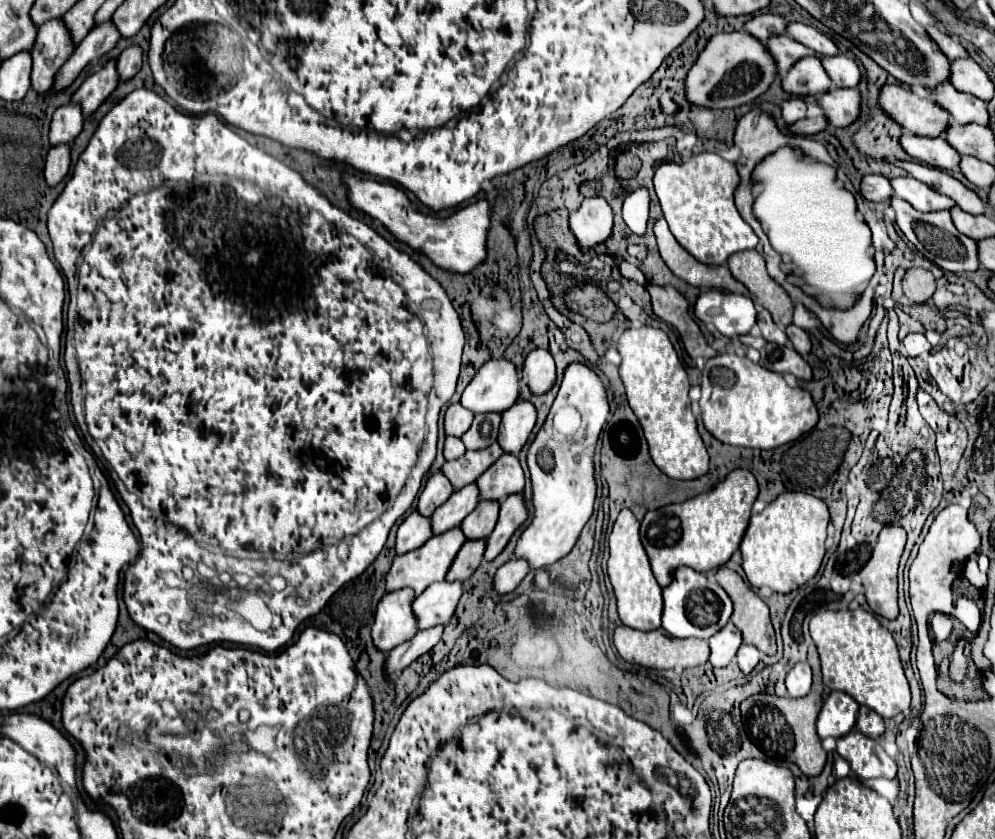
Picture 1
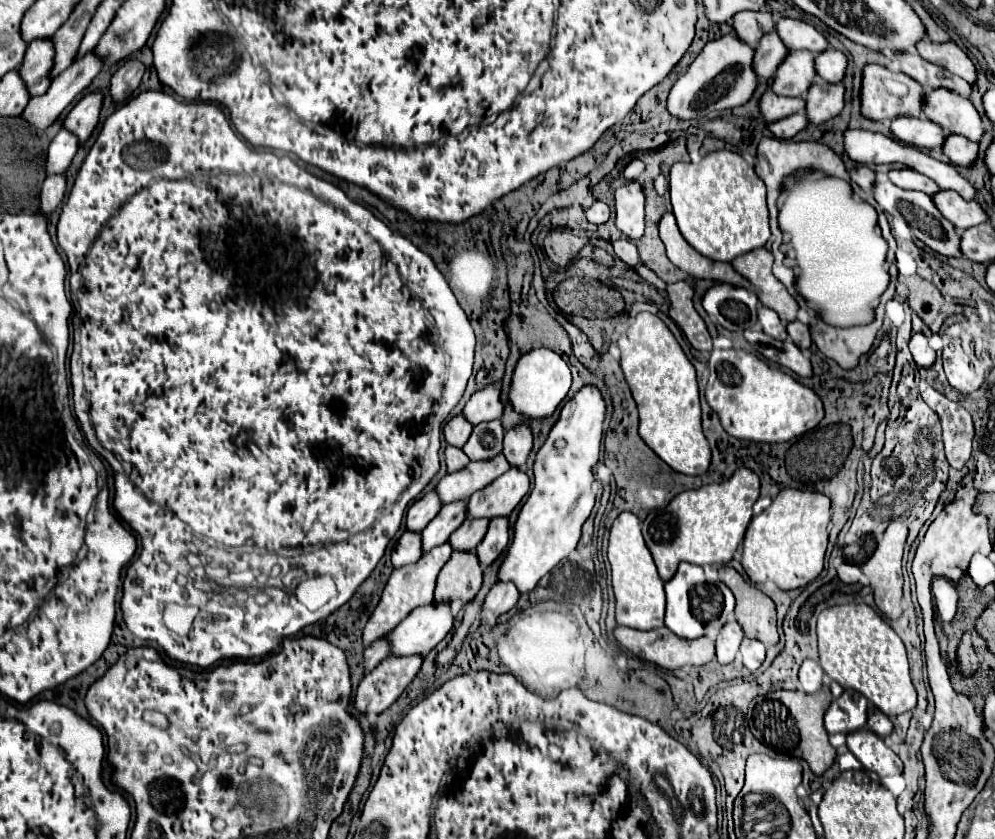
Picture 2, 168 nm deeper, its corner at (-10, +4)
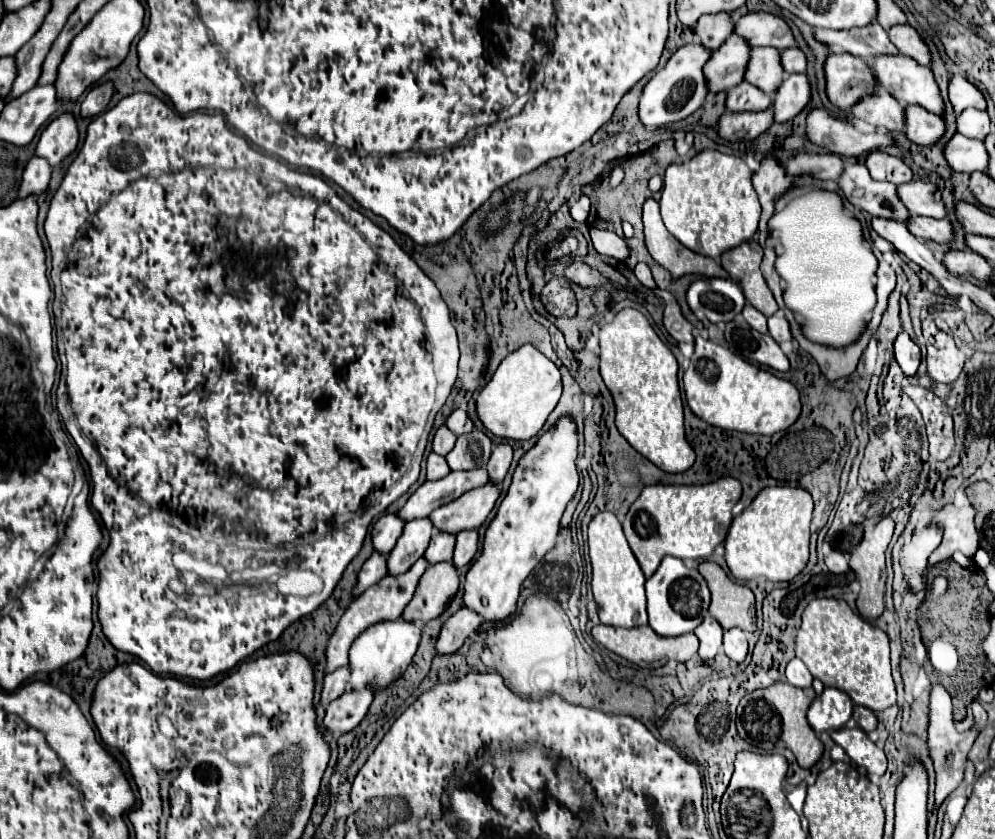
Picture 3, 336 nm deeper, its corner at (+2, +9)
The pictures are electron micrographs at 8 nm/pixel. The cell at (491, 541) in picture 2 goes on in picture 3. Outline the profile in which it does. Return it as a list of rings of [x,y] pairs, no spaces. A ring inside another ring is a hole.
[[[471,529],[471,531],[463,531],[457,535],[457,545],[455,545],[455,555],[453,555],[453,563],[457,569],[465,567],[471,563],[471,559],[475,557],[479,547],[479,531]]]

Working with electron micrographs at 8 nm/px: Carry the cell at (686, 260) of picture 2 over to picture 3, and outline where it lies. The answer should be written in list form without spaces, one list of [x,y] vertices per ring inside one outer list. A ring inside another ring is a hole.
[[[647,199],[643,205],[643,225],[645,225],[645,245],[651,257],[671,275],[675,277],[701,275],[723,279],[729,277],[729,273],[715,259],[689,251],[687,247],[679,245],[679,241],[675,241],[671,233],[667,233],[659,213],[659,203],[655,199]]]

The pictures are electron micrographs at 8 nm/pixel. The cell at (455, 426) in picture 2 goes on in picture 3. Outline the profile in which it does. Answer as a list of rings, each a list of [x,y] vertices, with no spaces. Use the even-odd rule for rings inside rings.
[[[441,425],[433,435],[433,451],[439,455],[447,455],[453,449],[455,439],[457,435],[447,425]]]

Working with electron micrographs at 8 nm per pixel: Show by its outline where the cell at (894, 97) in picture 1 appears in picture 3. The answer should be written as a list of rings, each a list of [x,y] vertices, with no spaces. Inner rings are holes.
[[[833,53],[825,63],[827,95],[841,111],[875,93],[877,77],[871,65],[849,53]]]

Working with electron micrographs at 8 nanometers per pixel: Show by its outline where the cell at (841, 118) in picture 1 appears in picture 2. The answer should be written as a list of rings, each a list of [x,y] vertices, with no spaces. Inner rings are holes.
[[[815,78],[805,104],[809,124],[823,124],[831,120],[843,110],[843,84],[831,84]]]

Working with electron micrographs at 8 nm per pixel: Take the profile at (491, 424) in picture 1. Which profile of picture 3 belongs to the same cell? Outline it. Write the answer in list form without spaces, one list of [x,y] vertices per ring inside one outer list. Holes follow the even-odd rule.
[[[471,431],[471,433],[463,433],[457,437],[455,447],[447,453],[447,463],[453,471],[467,471],[467,469],[477,469],[477,467],[485,467],[491,455],[491,439],[485,431]]]

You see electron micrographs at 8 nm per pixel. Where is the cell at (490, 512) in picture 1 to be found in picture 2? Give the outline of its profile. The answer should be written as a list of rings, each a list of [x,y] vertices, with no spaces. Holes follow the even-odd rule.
[[[467,518],[451,536],[447,542],[451,542],[451,548],[457,552],[469,552],[475,550],[475,546],[481,542],[483,534],[487,532],[489,520],[487,518],[479,518],[479,520],[471,520]]]

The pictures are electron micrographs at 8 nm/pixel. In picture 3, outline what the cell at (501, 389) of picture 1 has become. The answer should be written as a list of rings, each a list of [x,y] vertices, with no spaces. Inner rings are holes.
[[[457,407],[457,409],[447,417],[447,425],[455,431],[455,435],[469,433],[469,431],[473,429],[473,421],[469,419],[469,411],[467,411],[467,407],[465,407],[465,409]]]

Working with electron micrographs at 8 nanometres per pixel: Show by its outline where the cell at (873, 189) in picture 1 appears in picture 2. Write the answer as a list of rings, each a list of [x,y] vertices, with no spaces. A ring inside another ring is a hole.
[[[857,166],[857,168],[849,170],[849,178],[851,178],[851,182],[855,182],[865,192],[871,192],[871,188],[875,184],[875,172],[867,166]]]

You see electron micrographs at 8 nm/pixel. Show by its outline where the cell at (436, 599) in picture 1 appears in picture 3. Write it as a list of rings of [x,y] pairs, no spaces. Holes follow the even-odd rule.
[[[395,619],[395,621],[379,621],[371,625],[365,633],[361,633],[355,645],[351,645],[349,665],[353,667],[353,673],[349,687],[359,687],[367,683],[373,683],[377,691],[387,687],[391,681],[401,677],[403,671],[409,667],[419,647],[419,641],[421,641],[421,623]]]

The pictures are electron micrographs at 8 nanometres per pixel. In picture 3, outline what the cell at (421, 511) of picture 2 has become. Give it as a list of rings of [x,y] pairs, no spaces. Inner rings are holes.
[[[385,513],[377,519],[377,523],[373,525],[373,547],[375,551],[385,551],[389,553],[397,539],[401,537],[405,527],[405,521],[397,515],[397,513]]]

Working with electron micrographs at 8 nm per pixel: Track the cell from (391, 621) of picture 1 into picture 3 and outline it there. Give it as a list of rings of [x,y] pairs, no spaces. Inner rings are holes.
[[[345,665],[345,667],[339,667],[337,671],[333,671],[325,677],[325,685],[323,685],[323,693],[321,693],[321,703],[323,705],[327,705],[329,701],[343,695],[343,691],[347,687],[347,681],[349,681],[349,675],[351,675],[351,667]]]

